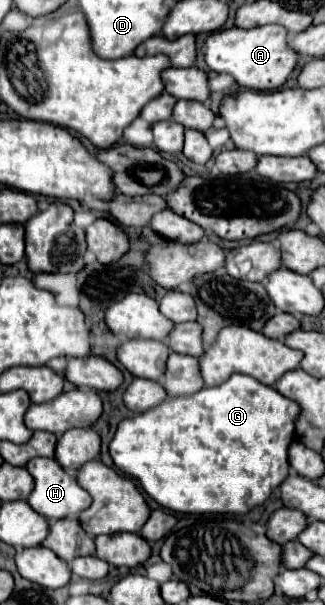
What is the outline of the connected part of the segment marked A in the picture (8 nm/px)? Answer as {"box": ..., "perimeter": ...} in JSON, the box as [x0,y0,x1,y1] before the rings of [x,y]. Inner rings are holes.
{"box":[205,24,297,90],"perimeter":[[[279,24],[259,26],[251,30],[229,28],[213,32],[205,42],[205,62],[215,72],[231,74],[241,88],[277,90],[281,88],[297,66],[297,52],[287,42],[287,30]]]}

